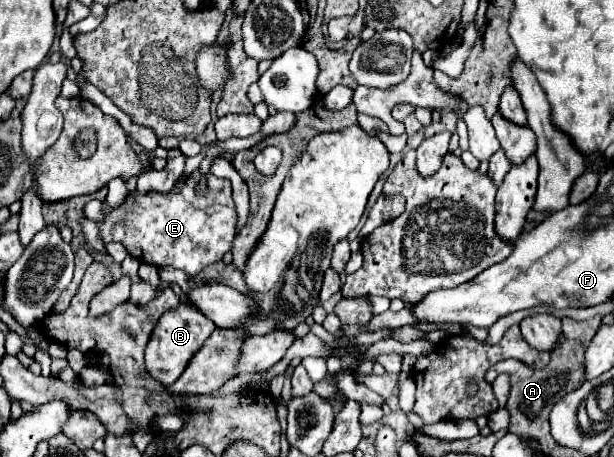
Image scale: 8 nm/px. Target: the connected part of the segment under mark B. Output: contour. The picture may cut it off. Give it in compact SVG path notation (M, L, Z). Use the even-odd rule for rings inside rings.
M181 300L177 308L167 310L159 318L159 322L151 334L151 340L145 350L145 362L147 362L149 374L153 374L165 386L175 382L183 374L189 360L197 354L197 350L201 350L201 346L205 344L205 340L211 336L213 330L215 330L215 324L209 318L205 318L205 314L201 314L201 310L197 310L197 306L193 306L187 300Z

